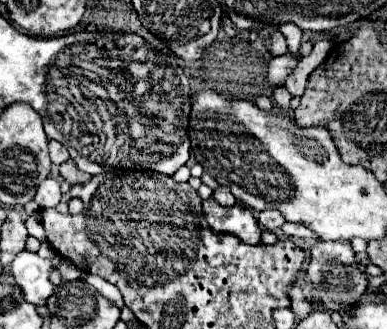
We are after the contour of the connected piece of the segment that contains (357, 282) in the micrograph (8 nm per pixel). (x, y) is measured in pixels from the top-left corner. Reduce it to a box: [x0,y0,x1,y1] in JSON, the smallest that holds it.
[306,241,368,311]

